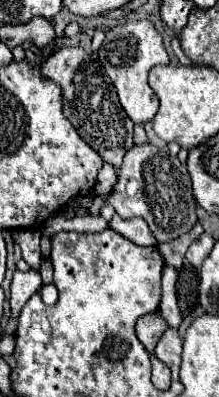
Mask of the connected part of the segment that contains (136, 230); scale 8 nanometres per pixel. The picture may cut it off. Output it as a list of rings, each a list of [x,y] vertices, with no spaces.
[[[113,216],[109,226],[111,226],[111,230],[115,230],[121,236],[135,242],[137,246],[157,246],[157,240],[153,238],[153,234],[151,234],[151,230],[143,218],[123,220],[121,216]]]

